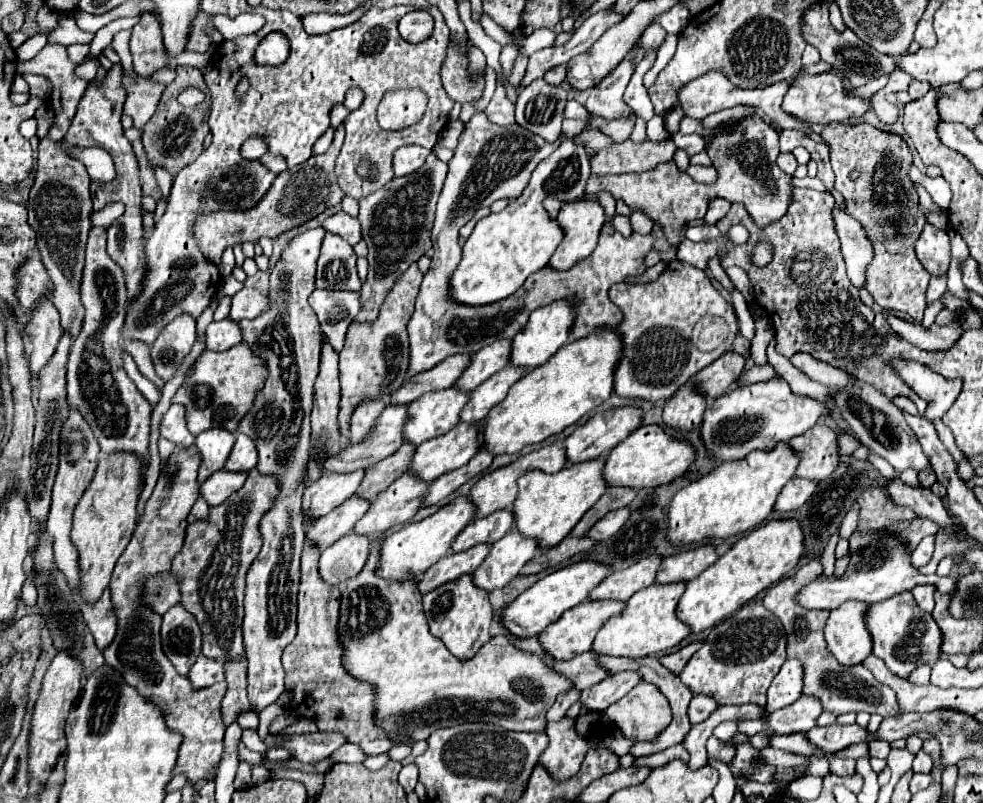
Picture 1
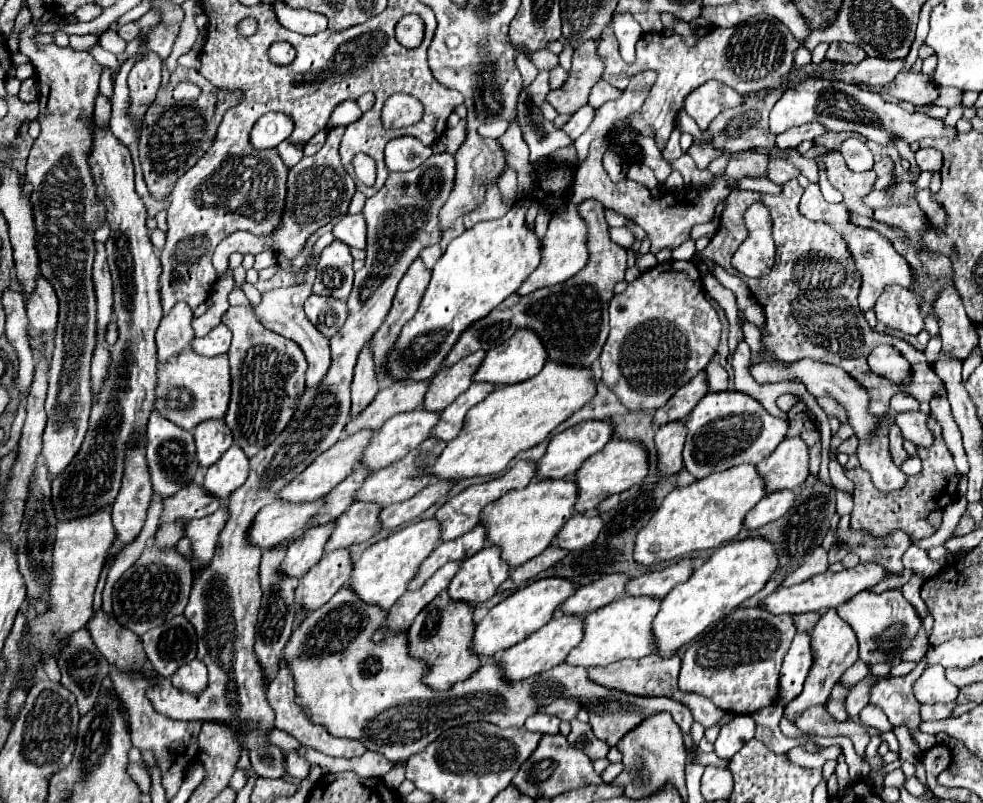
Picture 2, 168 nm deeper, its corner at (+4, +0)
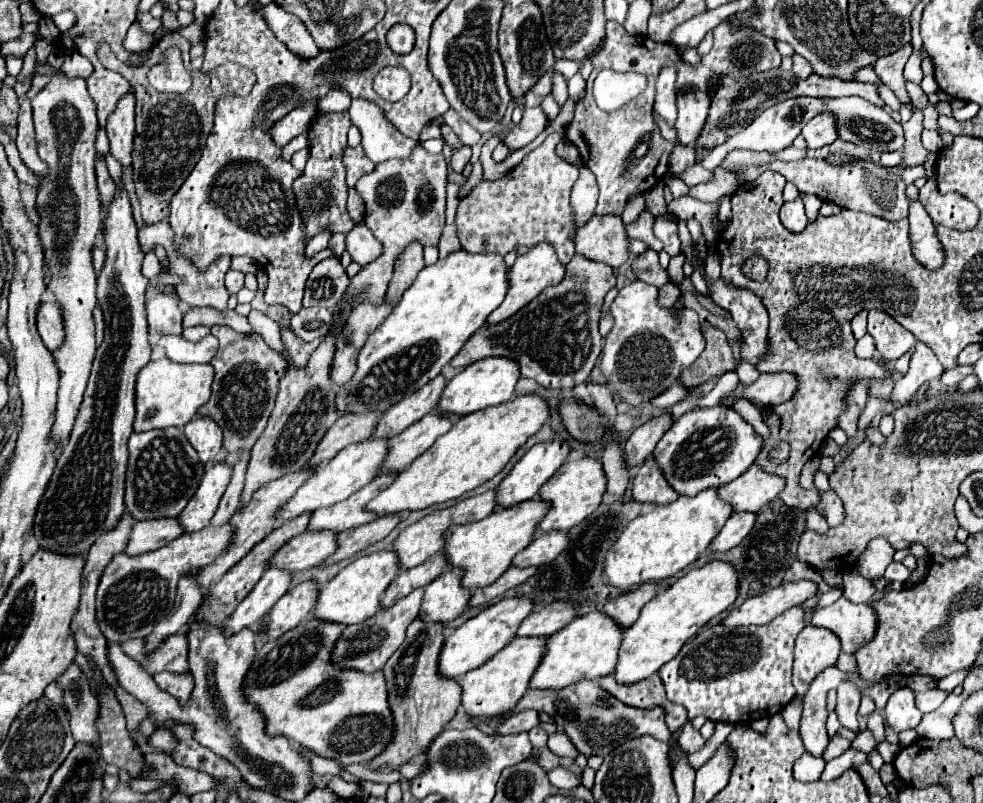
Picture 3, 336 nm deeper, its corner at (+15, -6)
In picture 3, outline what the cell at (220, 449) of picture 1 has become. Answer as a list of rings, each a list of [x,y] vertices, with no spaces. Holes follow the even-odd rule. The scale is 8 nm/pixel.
[[[196,417],[184,427],[184,435],[202,463],[210,463],[222,449],[222,429],[210,417]]]

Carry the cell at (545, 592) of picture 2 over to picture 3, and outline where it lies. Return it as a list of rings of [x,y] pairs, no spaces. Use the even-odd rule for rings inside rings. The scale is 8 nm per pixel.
[[[512,597],[512,599],[502,599],[476,617],[468,619],[464,625],[460,625],[444,643],[444,649],[440,653],[440,673],[450,677],[450,679],[460,679],[464,671],[472,671],[480,667],[480,663],[486,663],[496,651],[502,651],[514,637],[520,627],[520,623],[532,613],[534,603],[524,597]]]

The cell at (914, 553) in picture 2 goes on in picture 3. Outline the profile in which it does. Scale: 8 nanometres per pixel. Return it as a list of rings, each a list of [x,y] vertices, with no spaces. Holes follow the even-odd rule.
[[[890,563],[888,567],[886,567],[886,573],[884,573],[884,577],[886,579],[890,579],[890,581],[908,581],[910,579],[910,569],[906,567],[906,565],[902,565],[902,563]]]

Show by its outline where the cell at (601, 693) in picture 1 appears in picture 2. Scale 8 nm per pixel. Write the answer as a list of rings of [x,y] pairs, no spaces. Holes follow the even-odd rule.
[[[557,699],[551,705],[545,705],[539,709],[539,713],[547,713],[547,715],[555,715],[561,721],[571,721],[579,711],[579,705],[575,705],[575,701],[571,699]]]

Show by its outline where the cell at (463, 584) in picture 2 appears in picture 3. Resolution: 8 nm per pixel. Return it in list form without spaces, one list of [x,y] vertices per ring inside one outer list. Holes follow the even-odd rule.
[[[444,571],[426,587],[420,617],[424,621],[448,623],[468,609],[470,597],[472,591],[460,587],[460,575],[456,575],[456,571]]]

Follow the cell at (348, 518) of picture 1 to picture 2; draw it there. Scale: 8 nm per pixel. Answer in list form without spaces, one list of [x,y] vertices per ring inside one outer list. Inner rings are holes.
[[[331,523],[319,525],[319,529],[309,529],[299,541],[295,541],[289,549],[285,559],[279,565],[279,573],[287,577],[303,577],[321,557],[323,557],[323,545],[327,543],[327,537],[331,535]]]

